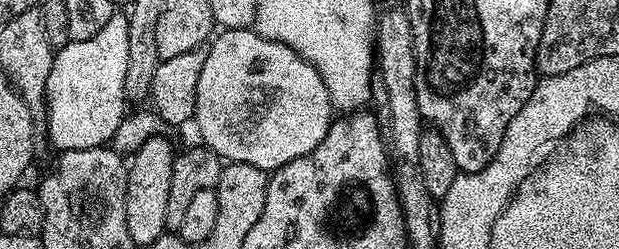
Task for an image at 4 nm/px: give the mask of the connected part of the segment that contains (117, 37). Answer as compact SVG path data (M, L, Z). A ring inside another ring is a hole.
M116 16L92 36L92 40L70 42L61 47L54 55L52 72L48 76L46 85L46 130L50 133L50 142L55 146L55 151L83 150L106 146L121 124L128 110L126 93L124 92L124 72L127 71L128 28L126 18Z

